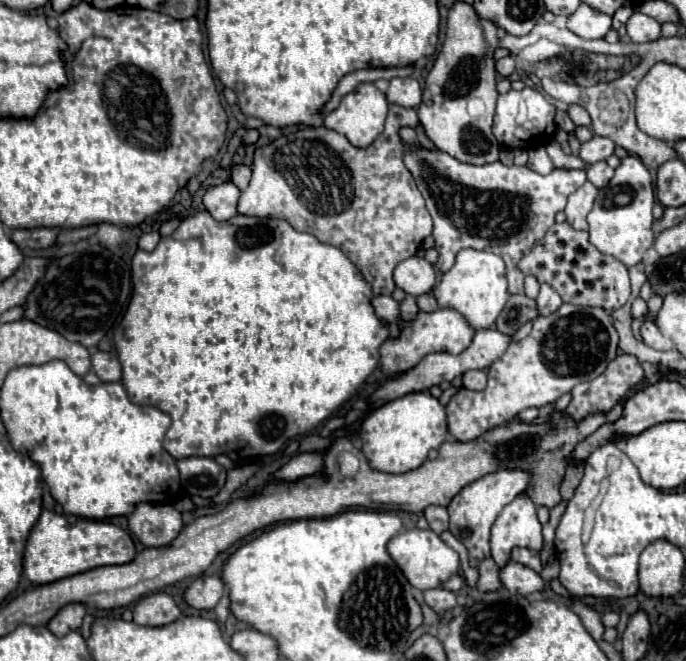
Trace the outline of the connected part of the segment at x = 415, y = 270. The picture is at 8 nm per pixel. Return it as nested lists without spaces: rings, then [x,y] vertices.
[[[412,256],[412,258],[402,260],[394,268],[394,284],[396,284],[396,288],[404,290],[406,294],[420,296],[420,294],[426,294],[434,288],[436,270],[424,258]]]

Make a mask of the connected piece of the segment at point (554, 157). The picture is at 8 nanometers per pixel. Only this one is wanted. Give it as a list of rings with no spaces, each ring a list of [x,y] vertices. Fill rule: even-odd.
[[[550,140],[546,144],[546,152],[548,152],[548,156],[550,156],[550,160],[552,160],[552,164],[556,168],[586,168],[586,164],[578,156],[564,154],[560,144],[556,140]]]

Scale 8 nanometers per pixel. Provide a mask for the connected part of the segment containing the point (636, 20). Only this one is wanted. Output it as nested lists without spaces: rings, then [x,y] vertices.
[[[632,14],[626,22],[626,30],[628,30],[628,36],[632,42],[652,42],[652,40],[658,40],[662,34],[660,34],[660,24],[646,16],[646,14]]]

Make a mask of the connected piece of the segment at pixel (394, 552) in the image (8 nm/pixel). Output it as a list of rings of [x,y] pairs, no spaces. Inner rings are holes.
[[[420,528],[402,530],[398,536],[394,536],[390,540],[390,544],[386,548],[388,548],[392,560],[398,564],[398,568],[402,568],[402,574],[418,590],[438,588],[442,582],[446,582],[450,576],[454,576],[460,566],[458,554],[450,546],[446,546],[442,542],[442,538],[430,528],[428,530],[420,530]]]

